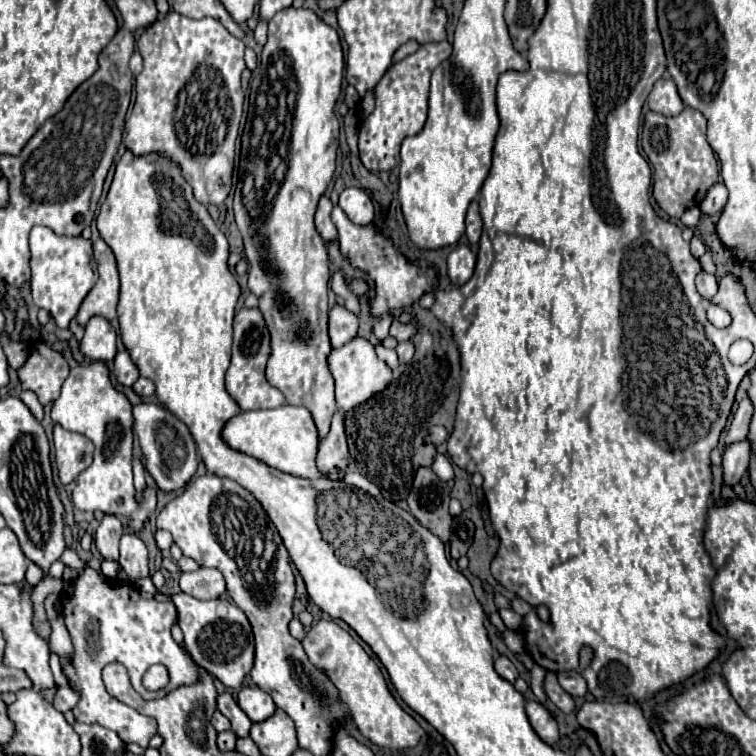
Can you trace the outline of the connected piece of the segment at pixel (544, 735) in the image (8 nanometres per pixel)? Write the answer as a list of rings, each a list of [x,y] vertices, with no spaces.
[[[527,701],[525,705],[525,711],[527,711],[527,717],[529,717],[529,723],[531,727],[535,729],[535,733],[551,747],[557,745],[559,741],[559,731],[557,731],[557,721],[549,715],[549,711],[539,705],[537,701]]]

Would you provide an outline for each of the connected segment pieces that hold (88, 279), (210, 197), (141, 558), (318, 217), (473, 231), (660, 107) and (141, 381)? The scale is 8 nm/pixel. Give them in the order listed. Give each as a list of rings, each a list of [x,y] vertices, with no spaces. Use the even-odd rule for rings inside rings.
[[[33,227],[31,231],[31,293],[33,303],[45,309],[57,327],[67,327],[77,315],[85,295],[97,281],[97,265],[93,259],[91,241],[83,237],[59,237],[49,227]]]
[[[175,11],[157,19],[143,31],[137,41],[143,57],[143,71],[135,79],[135,105],[131,117],[125,123],[125,145],[135,155],[147,155],[149,151],[161,151],[171,159],[177,159],[187,183],[191,183],[195,199],[203,205],[221,205],[231,191],[231,173],[235,157],[235,139],[243,113],[243,89],[241,73],[245,69],[243,53],[245,45],[233,37],[217,19],[189,19]]]
[[[123,533],[119,545],[119,563],[131,581],[139,581],[149,577],[147,567],[147,547],[135,533]]]
[[[321,197],[317,213],[315,213],[315,227],[317,227],[319,235],[325,239],[325,243],[329,243],[329,241],[333,241],[337,237],[337,229],[335,229],[333,221],[331,221],[331,209],[333,209],[331,201],[327,197]]]
[[[473,201],[473,205],[469,207],[469,217],[467,217],[467,235],[471,237],[471,241],[475,243],[481,233],[481,223],[479,223],[479,215],[477,215],[477,203]]]
[[[659,79],[653,87],[653,91],[649,93],[647,105],[649,105],[651,111],[667,115],[667,117],[679,115],[685,107],[679,93],[677,93],[677,87],[675,87],[673,79]]]
[[[139,377],[137,383],[133,385],[133,389],[141,397],[151,397],[155,393],[155,383],[151,379],[147,379],[147,377]]]

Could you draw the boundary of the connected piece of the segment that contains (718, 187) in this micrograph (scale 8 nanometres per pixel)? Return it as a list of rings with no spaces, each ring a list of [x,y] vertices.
[[[719,181],[719,183],[715,183],[715,185],[707,191],[707,197],[705,197],[703,203],[699,205],[699,209],[701,209],[703,213],[707,213],[707,215],[721,213],[723,207],[725,207],[725,203],[727,203],[727,197],[729,197],[727,187]]]

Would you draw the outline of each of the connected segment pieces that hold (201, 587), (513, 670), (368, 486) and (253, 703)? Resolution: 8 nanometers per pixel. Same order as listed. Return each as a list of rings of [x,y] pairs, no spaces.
[[[201,567],[193,573],[183,573],[179,579],[179,587],[183,593],[195,599],[217,599],[227,591],[221,571],[207,567]]]
[[[499,657],[495,661],[495,671],[509,683],[515,683],[515,679],[517,679],[517,667],[507,657]]]
[[[347,471],[347,475],[345,475],[345,479],[343,479],[347,485],[353,485],[353,487],[359,487],[359,489],[363,489],[363,491],[367,491],[369,495],[373,495],[373,497],[377,497],[379,495],[379,489],[371,483],[371,481],[367,481],[361,473],[357,473],[357,471]]]
[[[255,685],[253,687],[243,687],[239,691],[239,695],[237,695],[237,703],[239,703],[239,707],[247,713],[247,717],[253,723],[265,721],[275,711],[273,699],[265,691],[261,691],[259,687],[255,687]]]

